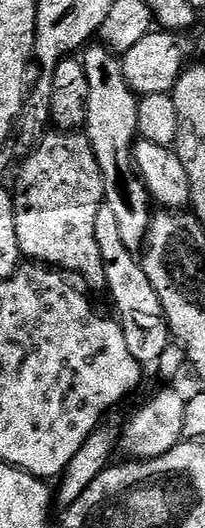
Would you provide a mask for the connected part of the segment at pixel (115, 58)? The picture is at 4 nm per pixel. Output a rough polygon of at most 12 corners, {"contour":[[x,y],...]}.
{"contour":[[87,46],[90,138],[127,252],[151,196],[134,161],[139,96],[122,59]]}

